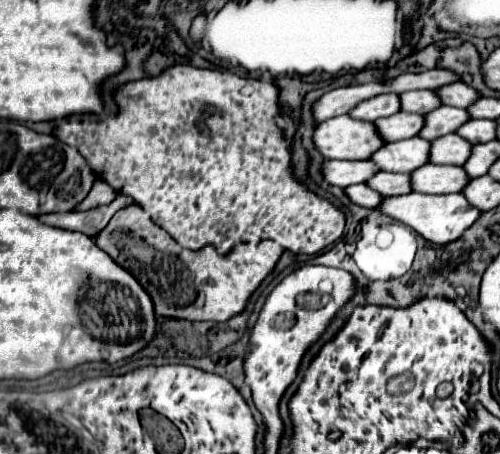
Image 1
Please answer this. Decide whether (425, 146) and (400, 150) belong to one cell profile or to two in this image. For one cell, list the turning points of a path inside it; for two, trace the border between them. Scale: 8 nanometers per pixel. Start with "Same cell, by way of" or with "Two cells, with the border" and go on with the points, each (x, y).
Same cell, by way of (413, 153)

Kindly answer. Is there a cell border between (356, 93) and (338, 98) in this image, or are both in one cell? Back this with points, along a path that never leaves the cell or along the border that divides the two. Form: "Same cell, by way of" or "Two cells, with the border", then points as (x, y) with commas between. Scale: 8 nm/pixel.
Same cell, by way of (347, 96)

